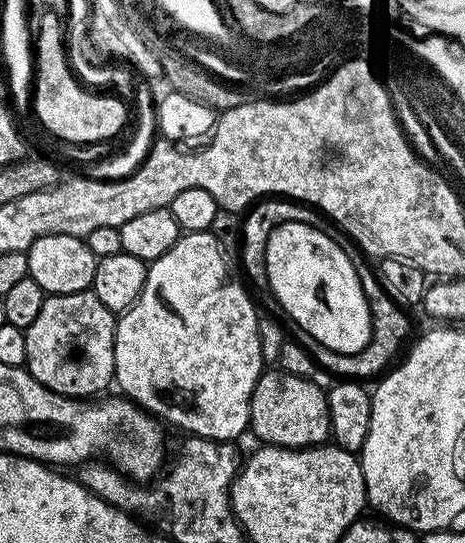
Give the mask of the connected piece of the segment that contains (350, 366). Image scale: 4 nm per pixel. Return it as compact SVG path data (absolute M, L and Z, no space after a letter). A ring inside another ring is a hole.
M354 251L350 253L350 258L352 259L352 267L356 267L356 275L360 279L366 302L370 308L372 335L369 343L359 353L352 353L341 358L342 366L339 367L337 376L342 379L366 379L362 377L374 376L374 378L377 378L403 352L404 346L407 344L406 336L410 333L410 321L406 318L409 316L407 310L396 304L388 295L388 291L384 291L375 266L367 254L361 251ZM402 344L404 344L403 349Z

